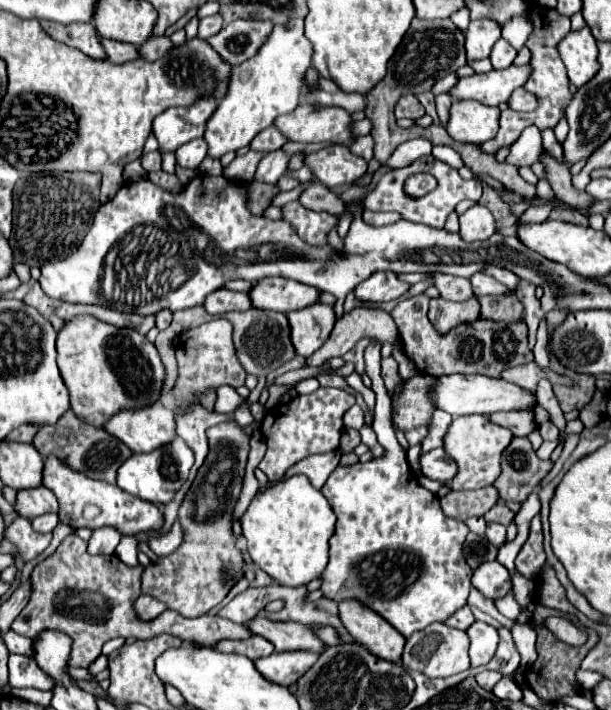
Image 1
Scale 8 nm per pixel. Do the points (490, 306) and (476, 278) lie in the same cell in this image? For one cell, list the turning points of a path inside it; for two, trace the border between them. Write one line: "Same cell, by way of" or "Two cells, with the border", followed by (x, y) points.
Two cells, with the border (479, 298), (481, 298), (482, 296), (500, 297), (504, 294), (510, 294), (511, 291)

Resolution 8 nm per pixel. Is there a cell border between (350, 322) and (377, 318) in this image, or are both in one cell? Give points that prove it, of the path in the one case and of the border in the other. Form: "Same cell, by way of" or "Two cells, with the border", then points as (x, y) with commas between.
Same cell, by way of (362, 319)

